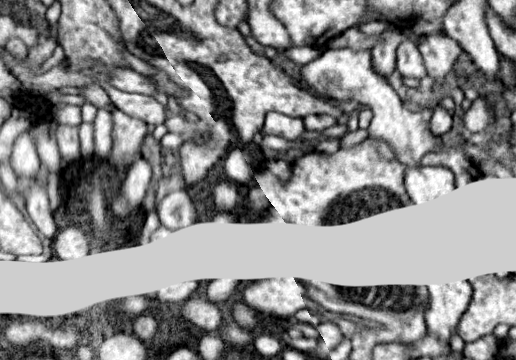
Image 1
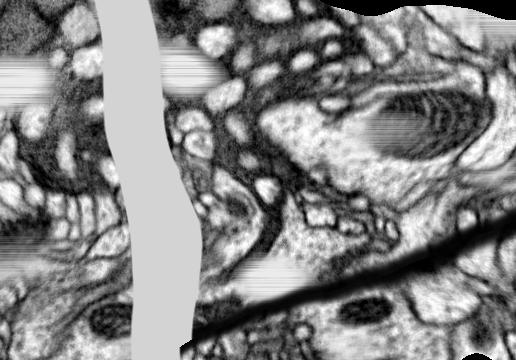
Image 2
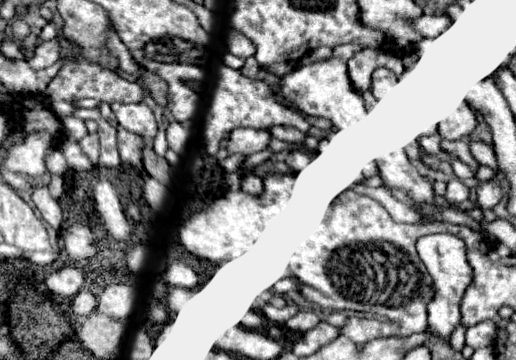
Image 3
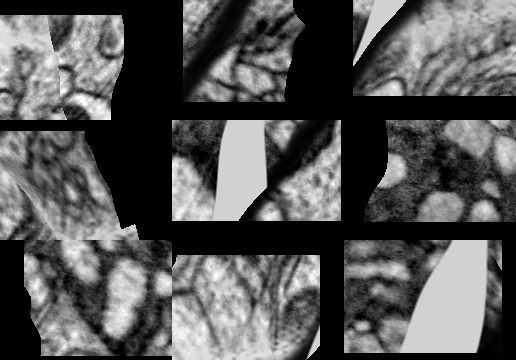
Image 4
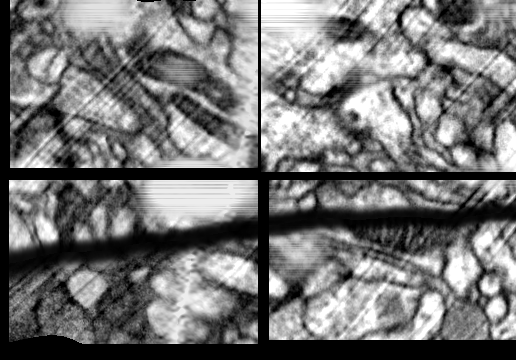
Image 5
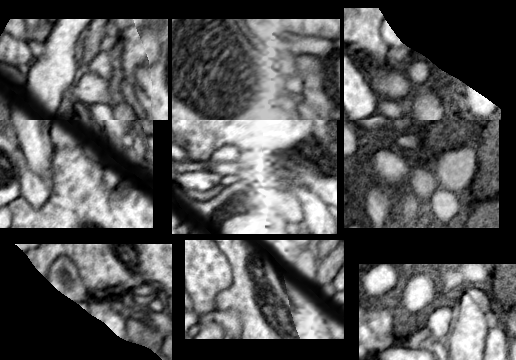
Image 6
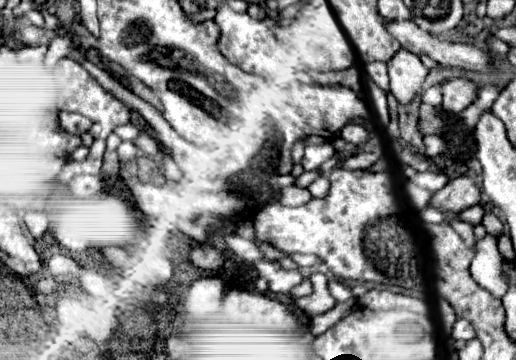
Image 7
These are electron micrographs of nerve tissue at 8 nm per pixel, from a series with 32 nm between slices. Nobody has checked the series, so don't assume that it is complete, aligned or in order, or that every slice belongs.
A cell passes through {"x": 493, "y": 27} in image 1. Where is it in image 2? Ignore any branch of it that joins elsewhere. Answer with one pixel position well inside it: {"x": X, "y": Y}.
{"x": 514, "y": 248}

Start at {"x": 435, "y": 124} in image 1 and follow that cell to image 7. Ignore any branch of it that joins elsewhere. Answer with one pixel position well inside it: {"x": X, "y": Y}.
{"x": 434, "y": 182}

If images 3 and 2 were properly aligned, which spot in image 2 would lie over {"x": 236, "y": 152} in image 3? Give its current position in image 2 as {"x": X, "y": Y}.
{"x": 309, "y": 203}

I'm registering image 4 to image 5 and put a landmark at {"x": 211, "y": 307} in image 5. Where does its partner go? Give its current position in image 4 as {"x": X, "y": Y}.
{"x": 74, "y": 252}

